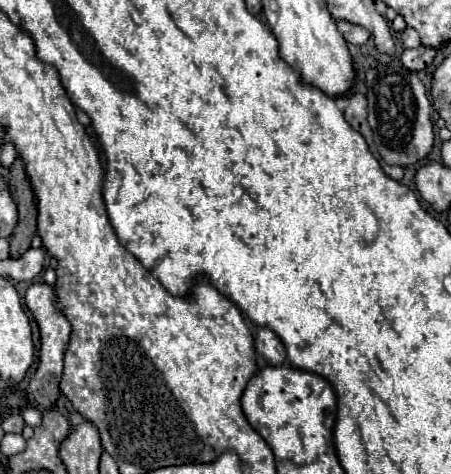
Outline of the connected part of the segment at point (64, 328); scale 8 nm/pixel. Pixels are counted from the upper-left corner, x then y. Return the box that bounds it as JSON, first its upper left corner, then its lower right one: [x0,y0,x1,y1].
[26,283,70,407]

